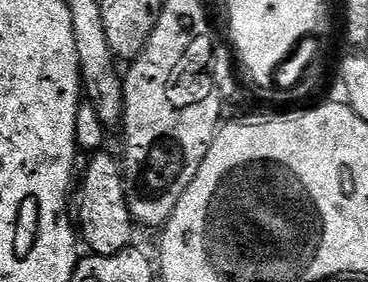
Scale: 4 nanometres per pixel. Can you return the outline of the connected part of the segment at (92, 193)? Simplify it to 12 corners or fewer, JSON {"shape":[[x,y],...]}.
{"shape":[[90,154],[77,233],[97,257],[132,244],[120,160]]}

